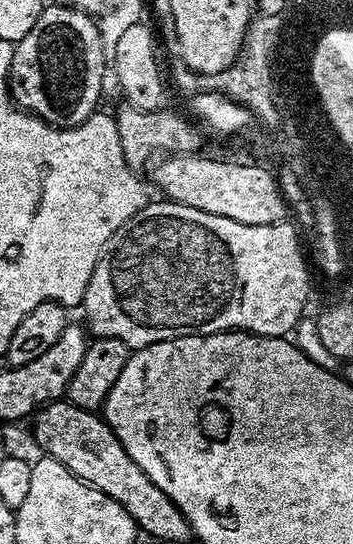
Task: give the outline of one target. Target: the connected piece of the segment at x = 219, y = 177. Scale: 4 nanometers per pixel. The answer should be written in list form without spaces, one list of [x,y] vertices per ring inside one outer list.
[[[171,153],[154,164],[155,183],[170,202],[201,209],[201,213],[229,217],[229,221],[241,221],[241,225],[284,222],[287,207],[283,204],[279,183],[265,168],[251,163],[222,163],[203,154]]]

